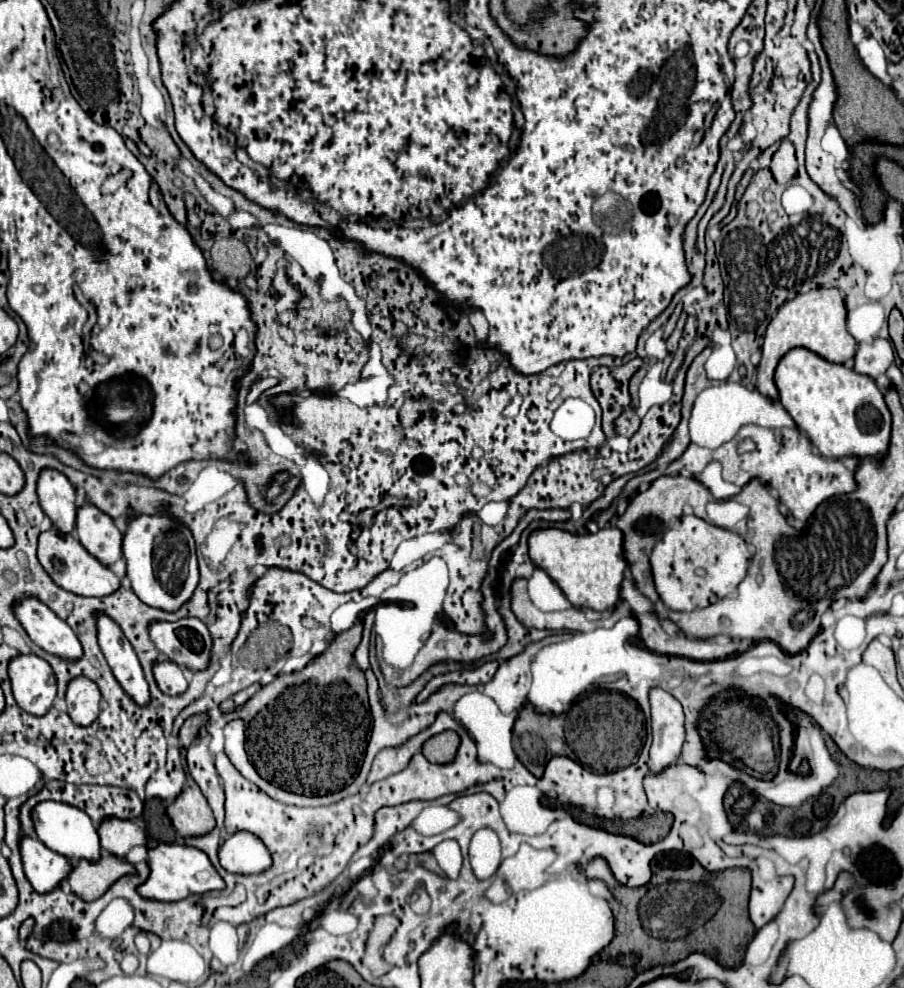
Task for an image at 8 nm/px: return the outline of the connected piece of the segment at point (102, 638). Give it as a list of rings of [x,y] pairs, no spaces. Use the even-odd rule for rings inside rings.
[[[96,611],[94,617],[96,617],[96,629],[98,629],[98,635],[96,635],[98,643],[114,677],[138,705],[146,705],[150,701],[150,691],[130,641],[124,637],[116,621],[112,621],[106,613]]]

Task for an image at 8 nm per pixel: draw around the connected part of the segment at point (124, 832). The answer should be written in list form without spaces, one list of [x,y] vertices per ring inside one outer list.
[[[108,817],[98,825],[98,837],[102,851],[108,851],[116,857],[126,857],[126,853],[146,841],[144,829],[130,819]]]

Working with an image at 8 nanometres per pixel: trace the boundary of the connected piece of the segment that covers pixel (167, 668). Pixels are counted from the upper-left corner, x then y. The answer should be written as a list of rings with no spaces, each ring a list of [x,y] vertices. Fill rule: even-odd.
[[[168,659],[166,661],[156,661],[152,671],[154,671],[154,679],[156,679],[162,693],[178,695],[178,693],[186,691],[188,681],[186,681],[182,669],[174,661],[168,661]]]

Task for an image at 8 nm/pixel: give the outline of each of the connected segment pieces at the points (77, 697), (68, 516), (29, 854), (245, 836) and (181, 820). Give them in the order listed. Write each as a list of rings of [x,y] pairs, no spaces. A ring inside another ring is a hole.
[[[74,677],[68,683],[66,703],[68,715],[76,725],[90,725],[100,713],[100,689],[94,681],[86,677]]]
[[[42,469],[36,491],[42,511],[50,517],[52,525],[62,533],[70,533],[76,521],[76,497],[68,477],[56,469]]]
[[[34,837],[20,839],[20,855],[24,875],[38,893],[48,893],[58,887],[58,883],[66,879],[72,869],[64,855],[48,849],[40,839]]]
[[[236,831],[228,839],[224,839],[218,851],[218,859],[228,873],[240,875],[262,873],[272,863],[264,843],[248,831]]]
[[[194,781],[168,805],[166,813],[182,837],[208,833],[208,829],[214,829],[216,825],[212,821],[212,809],[208,809],[208,801],[204,801],[204,795]]]

